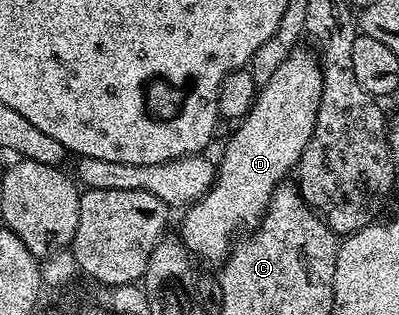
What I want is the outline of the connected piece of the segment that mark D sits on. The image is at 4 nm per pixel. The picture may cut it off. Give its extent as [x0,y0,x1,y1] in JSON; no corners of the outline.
[177,46,323,262]

